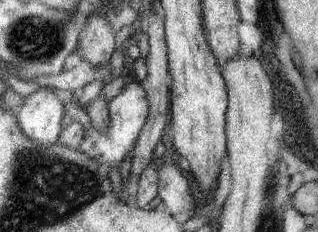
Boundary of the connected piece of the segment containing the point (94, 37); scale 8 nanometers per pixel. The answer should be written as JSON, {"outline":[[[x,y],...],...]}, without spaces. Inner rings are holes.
{"outline":[[[91,16],[79,41],[81,59],[96,66],[109,63],[115,51],[115,33],[107,16]]]}

